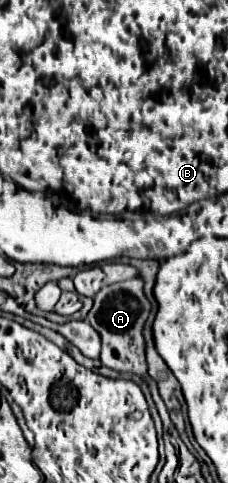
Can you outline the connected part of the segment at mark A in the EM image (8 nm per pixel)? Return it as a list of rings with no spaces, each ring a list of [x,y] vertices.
[[[128,279],[122,283],[114,283],[96,293],[94,305],[88,311],[86,321],[98,331],[98,335],[102,339],[100,361],[106,367],[110,367],[118,373],[132,373],[132,375],[140,375],[142,379],[150,379],[148,365],[146,365],[146,341],[142,335],[150,309],[152,309],[152,305],[144,295],[142,279]]]

